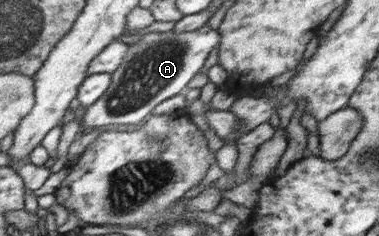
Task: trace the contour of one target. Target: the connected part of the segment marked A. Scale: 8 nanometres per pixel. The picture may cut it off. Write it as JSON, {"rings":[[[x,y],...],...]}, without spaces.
{"rings":[[[203,24],[197,30],[188,32],[175,33],[173,30],[167,32],[148,32],[141,36],[139,42],[128,45],[128,51],[125,52],[119,67],[112,74],[112,80],[109,82],[107,89],[91,104],[84,107],[79,113],[80,125],[82,127],[101,127],[101,125],[137,125],[145,115],[151,113],[151,109],[165,101],[168,97],[177,95],[187,81],[201,69],[205,63],[205,57],[209,51],[220,43],[220,33],[217,30],[211,30],[209,25]]]}

